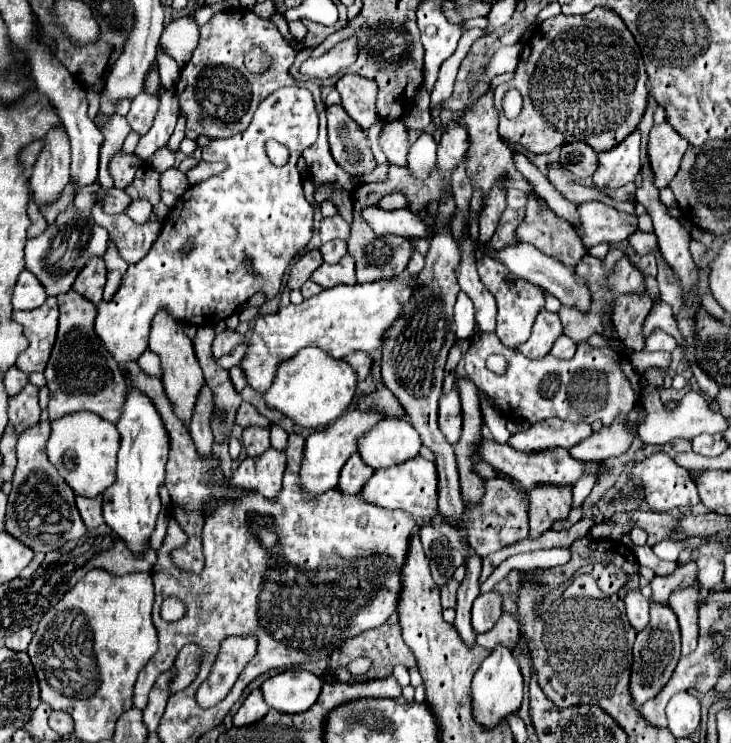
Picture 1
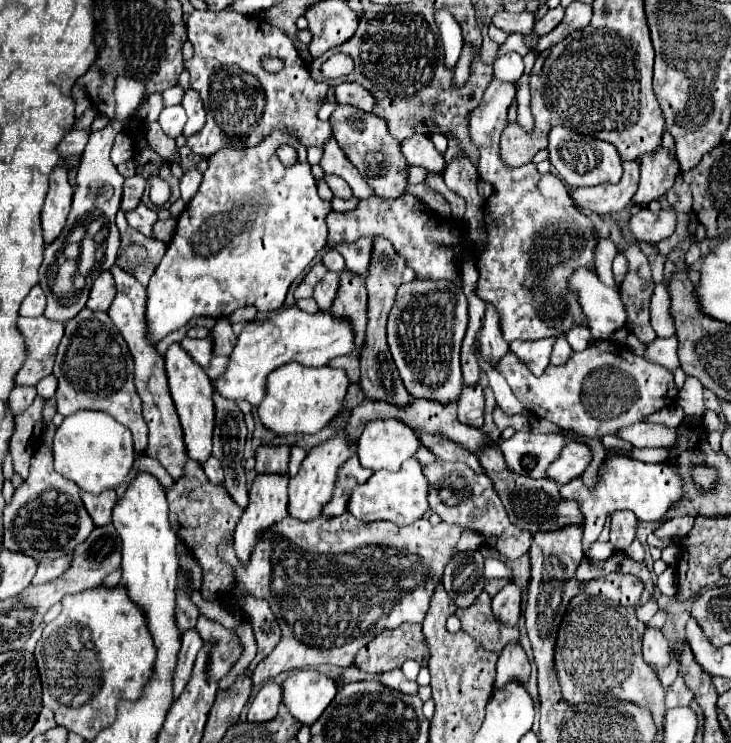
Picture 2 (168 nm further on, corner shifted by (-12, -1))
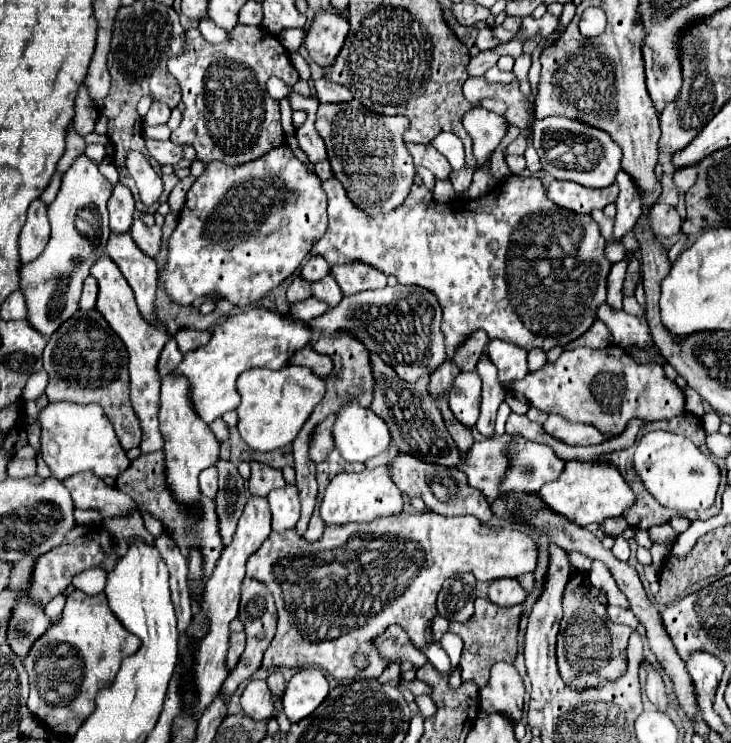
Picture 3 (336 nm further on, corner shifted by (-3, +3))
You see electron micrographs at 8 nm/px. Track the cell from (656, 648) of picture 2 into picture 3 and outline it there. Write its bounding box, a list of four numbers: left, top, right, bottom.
[645,663,667,711]

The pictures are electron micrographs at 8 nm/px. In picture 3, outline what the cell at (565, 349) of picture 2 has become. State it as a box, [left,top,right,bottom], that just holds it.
[527,347,547,371]

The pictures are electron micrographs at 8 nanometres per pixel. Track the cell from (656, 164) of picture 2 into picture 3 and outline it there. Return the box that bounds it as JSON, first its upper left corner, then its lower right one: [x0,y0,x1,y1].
[613,169,643,239]

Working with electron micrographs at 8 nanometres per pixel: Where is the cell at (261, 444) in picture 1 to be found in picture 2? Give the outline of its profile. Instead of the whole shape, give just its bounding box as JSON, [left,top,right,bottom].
[256,447,288,473]

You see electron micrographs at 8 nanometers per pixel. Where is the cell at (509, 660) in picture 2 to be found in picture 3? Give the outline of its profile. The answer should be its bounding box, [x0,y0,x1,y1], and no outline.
[479,663,525,723]

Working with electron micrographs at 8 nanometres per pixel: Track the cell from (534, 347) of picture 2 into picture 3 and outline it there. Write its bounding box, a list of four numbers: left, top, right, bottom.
[487,339,527,385]

